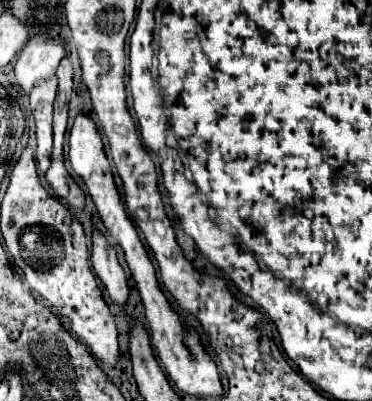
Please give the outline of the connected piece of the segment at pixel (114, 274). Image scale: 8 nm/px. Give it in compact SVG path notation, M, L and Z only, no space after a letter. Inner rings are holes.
M98 230L92 232L92 266L98 278L104 282L112 300L118 304L126 304L128 298L126 274L118 264L116 248Z

